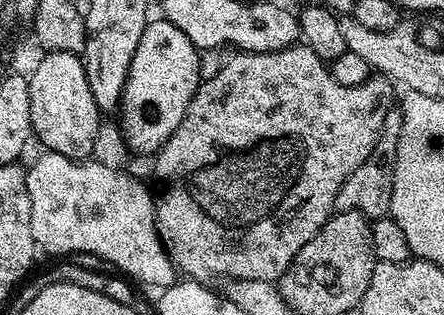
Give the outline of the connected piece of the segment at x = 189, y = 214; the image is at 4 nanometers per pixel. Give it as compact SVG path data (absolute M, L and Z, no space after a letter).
M298 43L280 49L279 51L271 51L270 53L247 53L237 51L232 54L234 57L222 64L219 75L214 75L213 78L201 82L201 86L195 91L195 95L191 99L191 103L187 107L187 111L183 115L183 119L179 123L179 127L175 127L175 131L165 140L164 145L157 150L153 165L153 173L157 176L157 189L155 188L155 216L157 219L157 233L161 237L162 243L165 244L165 249L169 253L169 258L172 259L174 266L186 278L189 279L209 279L205 277L225 277L224 279L232 279L234 281L272 281L276 282L287 271L289 264L293 262L293 257L299 255L299 251L308 243L312 237L317 234L326 223L329 222L331 214L334 212L337 204L337 196L339 195L339 187L343 187L343 183L347 179L347 175L351 175L351 171L355 171L355 167L359 167L371 155L375 144L375 134L385 125L385 116L387 116L395 105L395 93L393 97L393 89L395 90L394 82L388 77L380 75L370 75L363 83L359 83L355 87L343 87L343 83L335 83L330 66L326 62L319 59L319 55L315 55L315 51L311 51L311 47L307 47L303 43Z

